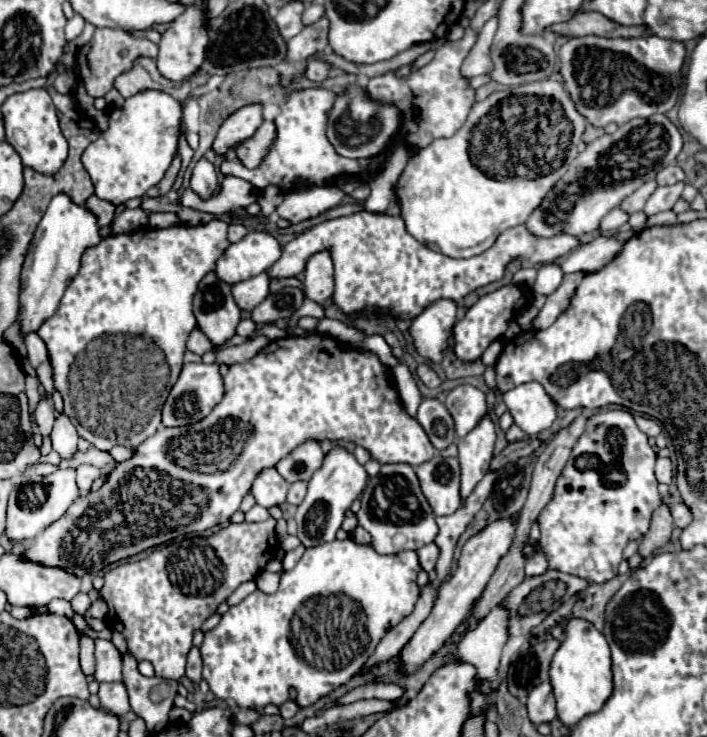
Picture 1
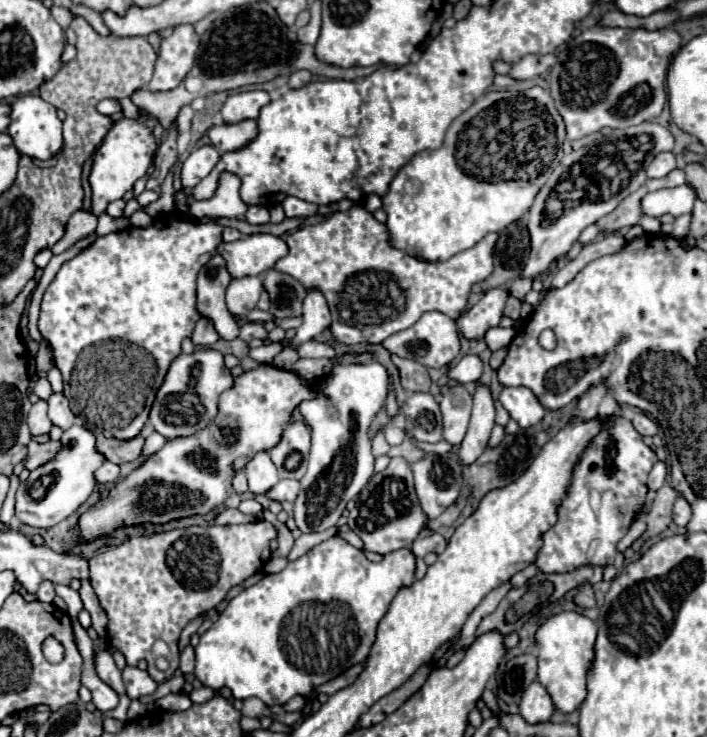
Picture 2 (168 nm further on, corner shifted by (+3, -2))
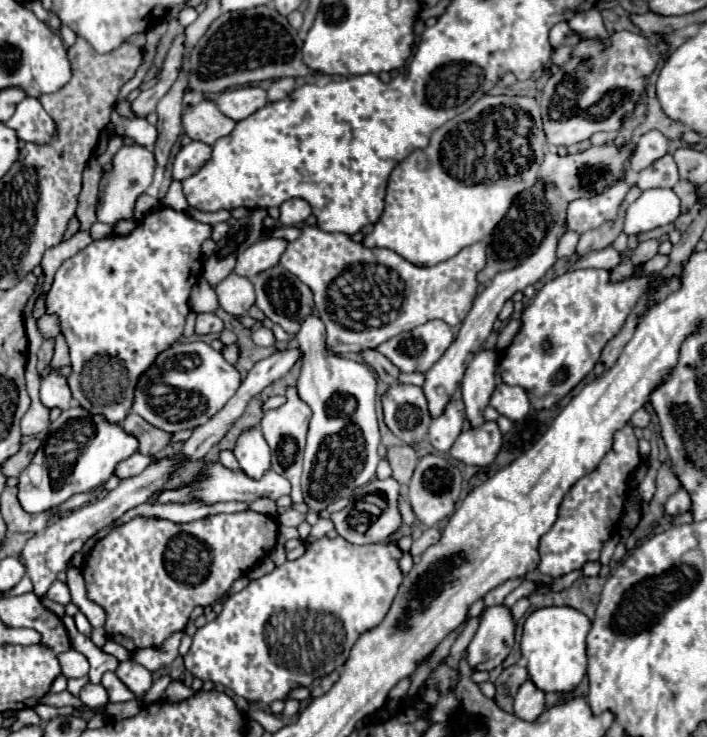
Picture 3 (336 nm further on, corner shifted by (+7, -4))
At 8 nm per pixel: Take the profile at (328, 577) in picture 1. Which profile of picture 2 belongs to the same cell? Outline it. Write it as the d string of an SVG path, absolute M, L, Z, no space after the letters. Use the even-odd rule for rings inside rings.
M333 536L325 542L321 542L319 546L311 548L307 554L303 554L301 558L293 560L287 564L287 568L283 568L279 574L267 574L263 576L257 584L245 588L243 592L239 592L229 604L227 608L221 612L221 616L217 618L217 622L201 636L197 648L195 648L195 654L197 654L197 660L195 660L195 676L203 682L203 686L209 686L213 690L219 690L223 686L231 688L233 692L233 698L251 698L251 696L257 696L259 700L263 700L267 706L273 706L273 704L285 704L289 702L293 696L307 696L313 688L337 678L341 672L345 672L347 668L351 668L353 664L359 664L367 658L369 650L371 650L371 644L375 640L375 630L381 622L381 618L385 616L385 612L389 610L389 604L393 600L393 596L403 588L403 586L411 586L415 582L413 578L413 572L415 572L415 556L409 548L401 548L397 552L389 552L385 554L385 558L381 562L371 562L367 560L367 556L363 554L363 550L351 546L347 540L343 540L341 536Z

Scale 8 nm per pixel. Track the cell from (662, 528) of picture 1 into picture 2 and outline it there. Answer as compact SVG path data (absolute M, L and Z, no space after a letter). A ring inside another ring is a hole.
M667 482L657 490L657 496L655 496L655 500L651 504L651 510L645 516L647 530L643 532L643 536L639 540L633 542L633 550L639 550L645 540L649 540L653 536L659 536L671 524L673 502L675 502L677 496L679 496L679 492L671 484L667 484Z

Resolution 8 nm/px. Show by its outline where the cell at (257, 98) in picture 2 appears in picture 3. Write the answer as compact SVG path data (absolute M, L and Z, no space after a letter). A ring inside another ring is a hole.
M247 86L247 88L235 88L235 90L225 90L219 100L217 100L217 108L233 118L233 120L245 120L249 114L253 114L255 110L259 110L261 106L265 106L267 100L267 92L263 88L257 86Z

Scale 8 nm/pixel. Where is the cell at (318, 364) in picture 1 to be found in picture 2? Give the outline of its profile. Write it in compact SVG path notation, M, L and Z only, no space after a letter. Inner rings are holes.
M261 364L257 370L243 372L241 376L235 378L235 386L221 394L219 414L205 430L201 430L197 436L167 440L167 444L159 452L147 458L143 466L133 470L103 500L99 500L89 512L81 516L79 520L81 538L95 538L101 534L109 534L119 526L133 526L133 524L143 524L143 522L163 524L175 518L209 514L213 508L217 508L219 504L227 500L227 488L231 486L235 472L239 468L245 468L247 460L253 458L257 452L273 448L281 440L283 428L289 424L291 412L299 406L301 400L307 400L313 396L315 396L313 386L305 386L293 372L279 370L269 364Z

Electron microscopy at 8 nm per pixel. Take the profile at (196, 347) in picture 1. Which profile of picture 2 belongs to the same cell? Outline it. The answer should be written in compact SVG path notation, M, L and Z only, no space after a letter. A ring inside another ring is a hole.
M203 316L203 318L197 322L191 340L193 340L195 346L213 346L213 344L219 340L217 330L213 328L213 322Z

